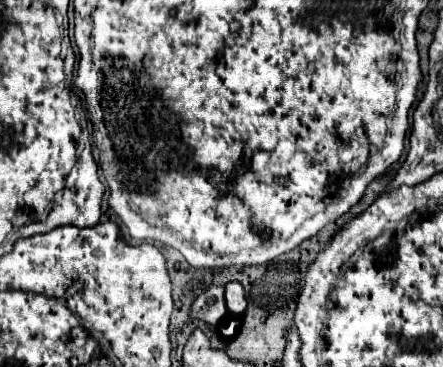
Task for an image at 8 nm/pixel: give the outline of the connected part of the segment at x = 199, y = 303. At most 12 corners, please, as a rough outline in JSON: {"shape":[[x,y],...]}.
{"shape":[[222,286],[196,296],[190,320],[214,328],[226,314]]}

